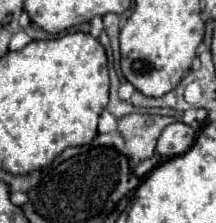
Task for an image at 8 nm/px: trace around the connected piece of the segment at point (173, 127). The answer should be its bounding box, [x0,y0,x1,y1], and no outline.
[157,123,195,159]

